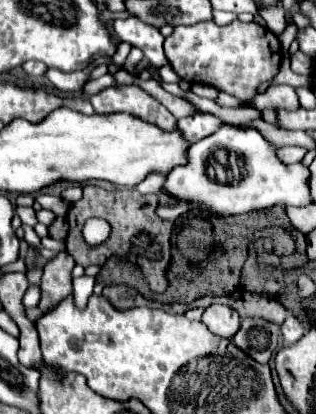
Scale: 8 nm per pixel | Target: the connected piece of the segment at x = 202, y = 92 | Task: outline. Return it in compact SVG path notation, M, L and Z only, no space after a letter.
M193 83L191 91L199 97L208 98L211 100L215 100L219 94L219 91L213 86L202 83Z

